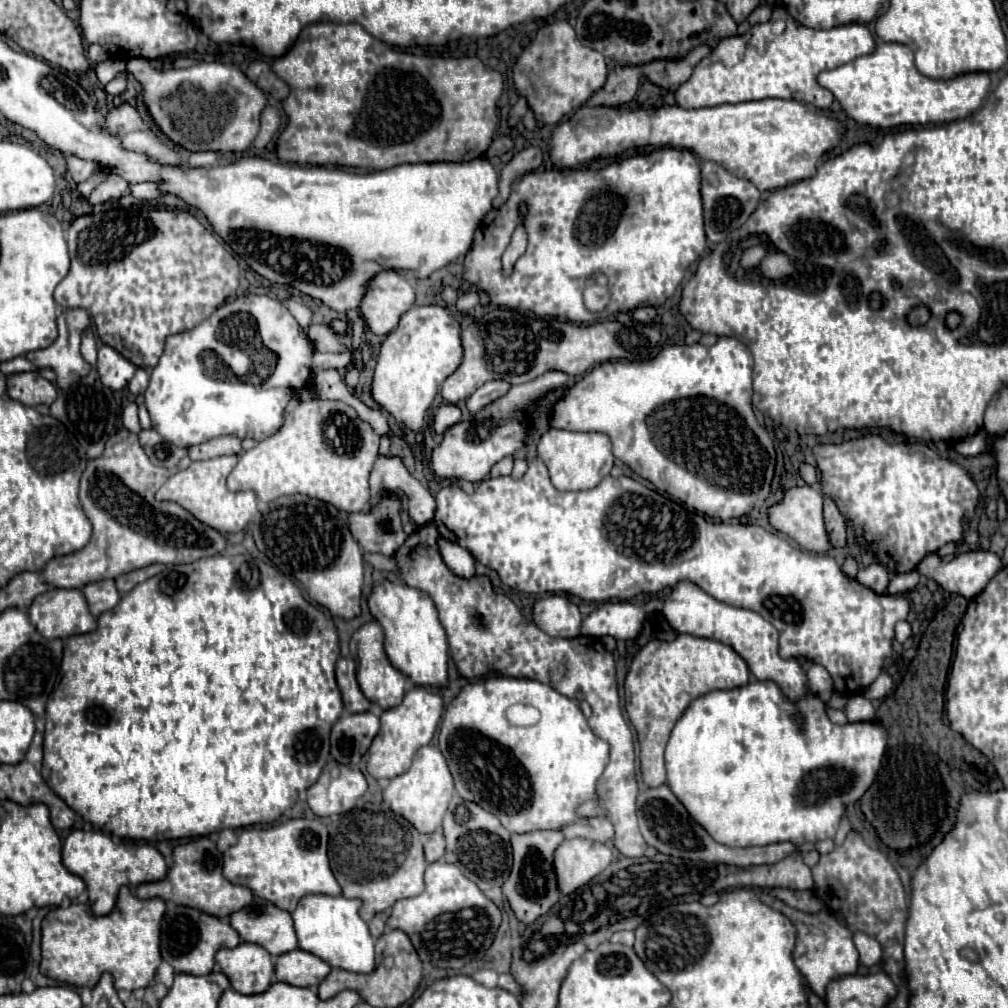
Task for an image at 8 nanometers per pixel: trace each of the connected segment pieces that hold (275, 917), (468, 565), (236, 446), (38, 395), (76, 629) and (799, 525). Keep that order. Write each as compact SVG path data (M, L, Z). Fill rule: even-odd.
M258 896L246 908L230 914L230 926L244 942L262 944L272 956L298 948L292 916Z
M440 538L440 552L442 552L444 562L450 566L450 570L454 574L466 576L466 578L476 574L476 570L474 570L474 558L470 556L470 552L466 552L466 548Z
M218 436L204 444L188 448L188 456L192 460L208 460L208 458L216 458L224 454L240 454L240 452L242 452L242 440L236 436Z
M22 372L8 378L8 394L12 400L18 400L26 406L46 404L50 406L56 400L56 388L38 372Z
M52 588L34 598L28 616L30 624L48 640L64 640L96 628L96 620L90 616L86 598L80 590Z
M796 486L784 492L782 500L774 506L768 508L768 520L770 526L776 528L778 532L790 536L792 540L796 540L800 544L800 548L804 550L812 550L812 552L828 552L830 550L830 540L828 540L828 532L824 526L824 518L822 518L822 492L816 486Z

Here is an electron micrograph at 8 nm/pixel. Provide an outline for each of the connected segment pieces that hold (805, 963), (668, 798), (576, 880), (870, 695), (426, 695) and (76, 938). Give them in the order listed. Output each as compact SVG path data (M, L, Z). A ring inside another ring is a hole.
M760 894L760 900L764 904L768 904L774 910L780 910L796 928L796 946L792 950L792 958L796 968L802 972L802 976L806 978L806 982L810 984L810 988L814 988L814 992L818 992L818 996L824 998L826 994L826 986L828 982L842 978L846 974L856 974L858 968L858 950L852 942L852 932L846 930L844 924L838 922L838 918L828 912L828 910L820 910L818 914L808 914L808 912L800 912L796 908L786 906L782 900L772 898L770 894Z
M666 784L640 792L636 798L636 814L638 814L638 824L642 830L642 836L648 842L648 846L654 846L662 854L688 858L688 860L720 862L720 864L732 864L732 866L746 868L746 866L758 866L758 864L774 864L774 860L782 860L782 856L786 856L786 852L794 852L794 850L808 852L814 848L814 844L796 846L790 842L770 844L770 846L762 846L762 848L730 848L730 846L724 846L720 842L716 842L698 822L694 822L690 818L686 808L680 804L680 800L672 794L672 790Z
M566 838L554 850L554 874L560 894L570 894L590 882L612 862L612 850L606 844L586 838Z
M880 674L878 680L874 680L868 688L862 690L862 696L868 698L868 700L874 700L874 698L884 698L888 692L892 690L892 678L888 674Z
M412 686L402 704L398 708L388 708L382 712L380 716L380 732L378 736L372 740L372 746L368 750L370 758L368 758L368 774L374 776L376 780L380 778L394 778L404 774L410 768L412 756L420 746L426 746L432 738L434 732L438 728L440 716L442 716L442 698L440 694L432 692L430 688L424 686Z
M128 886L118 892L116 906L106 916L96 916L86 904L52 908L42 920L42 960L40 972L58 982L92 988L102 972L114 974L114 988L146 988L162 962L158 952L158 928L166 904L160 898L140 900Z

